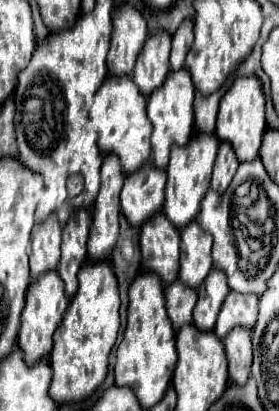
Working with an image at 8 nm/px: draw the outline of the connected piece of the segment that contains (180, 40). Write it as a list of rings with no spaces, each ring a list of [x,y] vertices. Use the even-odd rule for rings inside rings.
[[[186,19],[180,29],[172,35],[172,55],[170,55],[170,65],[172,65],[172,71],[180,71],[184,67],[184,59],[186,59],[186,53],[194,41],[194,23],[190,19]]]

